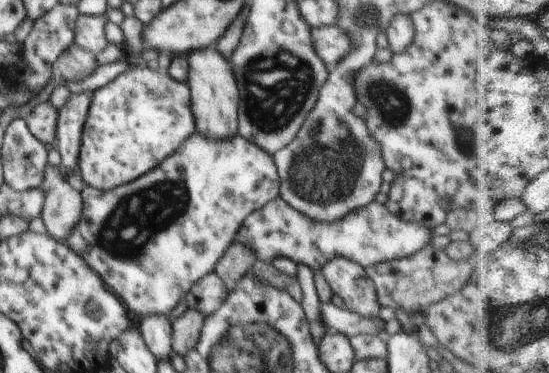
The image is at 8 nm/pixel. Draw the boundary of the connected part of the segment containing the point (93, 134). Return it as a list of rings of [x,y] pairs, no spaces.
[[[132,66],[91,98],[79,152],[84,185],[110,190],[139,179],[195,133],[191,92],[163,70]]]

